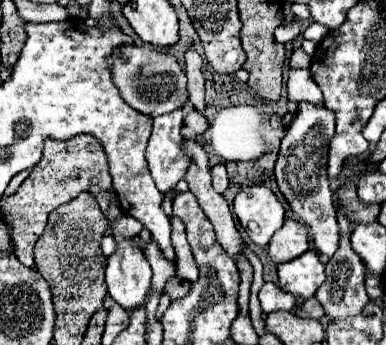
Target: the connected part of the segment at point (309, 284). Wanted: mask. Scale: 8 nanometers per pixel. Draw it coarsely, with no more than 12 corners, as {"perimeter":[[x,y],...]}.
{"perimeter":[[311,249],[277,265],[281,289],[297,305],[325,281],[323,263]]}

